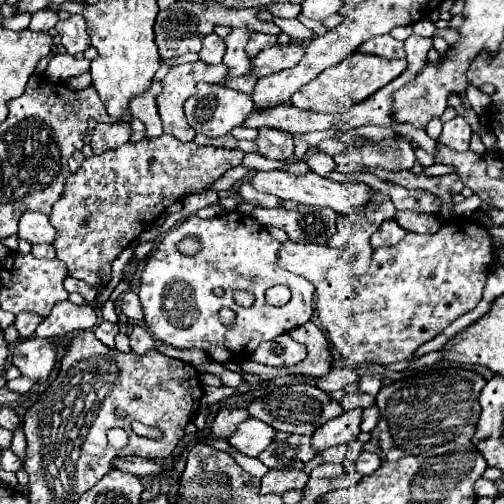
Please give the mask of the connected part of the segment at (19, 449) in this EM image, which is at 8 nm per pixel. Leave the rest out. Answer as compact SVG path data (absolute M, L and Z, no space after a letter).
M18 428L18 430L14 430L14 438L12 438L12 452L16 454L16 456L20 456L22 460L24 460L24 448L26 448L26 438L24 438L24 430L22 428Z

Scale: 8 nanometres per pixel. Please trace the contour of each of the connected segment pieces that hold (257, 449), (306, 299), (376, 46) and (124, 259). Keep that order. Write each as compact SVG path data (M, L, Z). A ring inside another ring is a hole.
M244 420L236 432L228 438L228 444L234 446L238 452L242 452L244 456L252 456L256 458L272 440L274 440L274 432L272 428L268 428L262 420Z
M226 212L210 220L192 216L176 230L168 232L150 252L140 276L138 296L146 314L144 322L152 338L174 348L200 348L212 360L224 364L244 362L260 342L274 340L276 336L306 324L312 316L314 286L302 276L278 268L278 248L280 242L276 242L264 226L240 212ZM190 236L200 242L200 250L194 256L186 256L178 250L180 240ZM276 284L286 284L292 292L292 300L286 306L270 306L264 300L264 292ZM214 288L222 288L224 294L216 296L212 292ZM234 290L250 290L256 296L256 302L249 308L234 304ZM220 308L236 312L232 326L220 322Z
M384 34L384 36L374 36L370 40L366 40L364 44L360 44L358 48L364 54L376 54L376 56L384 56L384 58L404 58L404 44L394 40L392 36Z
M139 238L134 240L131 244L129 244L112 262L112 279L107 284L104 292L99 296L98 302L96 302L95 306L103 306L103 304L110 298L112 292L115 287L121 281L122 278L122 270L130 261L133 251L131 249L136 249L139 244Z

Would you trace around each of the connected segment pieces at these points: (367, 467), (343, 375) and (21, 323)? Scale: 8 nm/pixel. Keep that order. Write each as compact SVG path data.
M362 452L356 460L356 472L362 476L370 476L380 468L380 456L372 454L372 452Z
M344 366L344 368L334 368L334 370L330 370L328 376L318 378L314 384L316 384L316 388L320 388L322 392L332 394L332 392L336 392L336 390L342 390L346 384L354 382L356 378L358 378L356 370L350 368L350 366Z
M20 314L20 316L16 316L16 322L14 322L14 326L16 326L16 330L18 330L18 334L20 334L20 338L24 340L24 338L30 338L32 334L34 334L34 330L38 328L38 324L40 324L42 320L40 320L40 316L32 316L32 314Z

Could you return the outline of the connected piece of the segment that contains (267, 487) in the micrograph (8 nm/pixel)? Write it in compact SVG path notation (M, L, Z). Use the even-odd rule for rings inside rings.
M270 470L261 479L261 494L284 494L288 490L302 490L309 475L300 470Z

